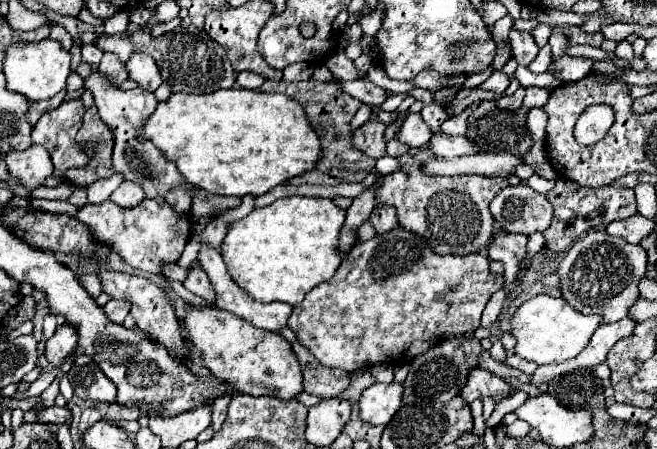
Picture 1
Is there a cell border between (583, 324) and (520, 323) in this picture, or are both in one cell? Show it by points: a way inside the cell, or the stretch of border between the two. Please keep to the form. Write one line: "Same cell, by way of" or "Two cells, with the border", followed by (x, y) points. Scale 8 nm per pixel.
Same cell, by way of (551, 325)

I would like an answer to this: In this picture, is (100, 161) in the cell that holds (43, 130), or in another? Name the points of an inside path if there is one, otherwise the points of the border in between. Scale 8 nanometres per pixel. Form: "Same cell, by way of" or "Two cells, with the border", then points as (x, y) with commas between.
Two cells, with the border (65, 182), (67, 170), (84, 167), (88, 162), (88, 156), (79, 150), (76, 143), (76, 137), (86, 112), (81, 99)

